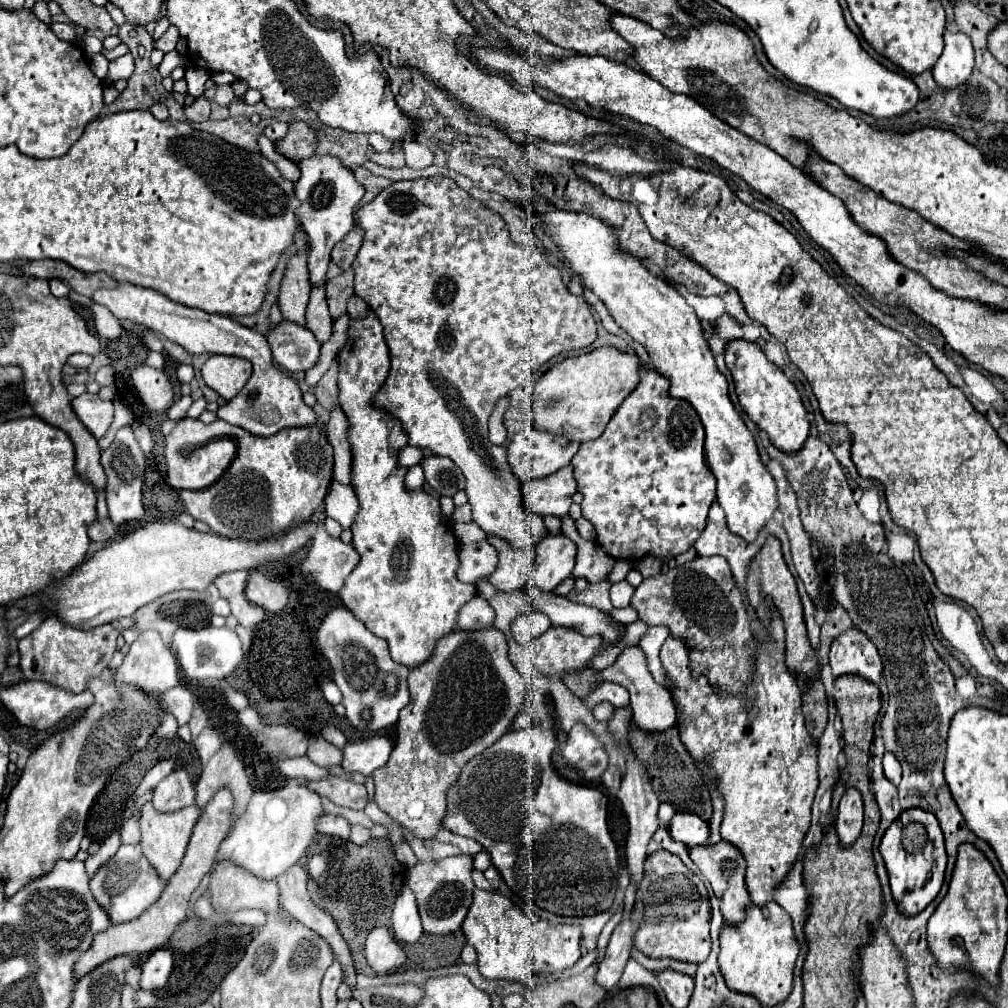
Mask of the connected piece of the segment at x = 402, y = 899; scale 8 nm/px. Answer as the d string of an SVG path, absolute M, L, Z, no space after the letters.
M403 886L399 898L393 906L391 924L393 924L391 930L393 930L395 938L405 944L415 944L423 934L419 912L417 912L417 902L413 900L413 892L407 886Z

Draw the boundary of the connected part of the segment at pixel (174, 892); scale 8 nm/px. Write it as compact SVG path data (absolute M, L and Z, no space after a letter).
M219 790L215 794L215 798L209 802L209 806L203 810L201 820L197 822L193 836L189 840L187 846L187 854L183 858L183 864L179 866L179 870L175 872L175 876L169 880L165 892L161 894L161 898L139 918L125 922L125 924L111 924L105 932L95 934L91 948L79 956L79 960L73 966L75 972L75 980L81 980L85 974L89 974L93 968L97 968L99 964L111 960L113 956L135 956L135 954L149 954L157 948L163 948L167 944L167 940L171 938L173 930L185 920L187 916L187 906L189 906L189 898L193 894L193 890L199 886L201 878L211 870L213 862L215 862L215 854L219 850L219 844L225 840L231 824L233 824L233 816L231 816L231 806L233 806L233 798L229 790Z

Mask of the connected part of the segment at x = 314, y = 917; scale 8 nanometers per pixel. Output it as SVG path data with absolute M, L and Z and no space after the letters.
M295 864L293 868L289 868L287 872L283 872L283 874L277 878L277 884L279 884L279 898L281 898L283 908L285 908L289 914L293 914L301 924L305 924L307 928L311 928L313 932L317 932L323 940L327 940L327 944L331 946L335 958L341 962L343 980L345 980L347 984L351 984L351 990L353 990L353 994L355 994L355 992L357 992L357 984L355 984L355 968L353 968L351 952L349 952L349 948L347 948L343 936L339 934L339 928L337 928L337 924L335 924L335 920L333 920L327 912L319 910L319 908L311 902L311 898L309 898L309 894L307 894L307 870L305 870L305 866Z

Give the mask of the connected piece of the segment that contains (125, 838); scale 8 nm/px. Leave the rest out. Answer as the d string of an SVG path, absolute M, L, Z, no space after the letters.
M137 818L127 820L121 826L119 832L121 832L121 844L139 844L139 824L137 824Z

